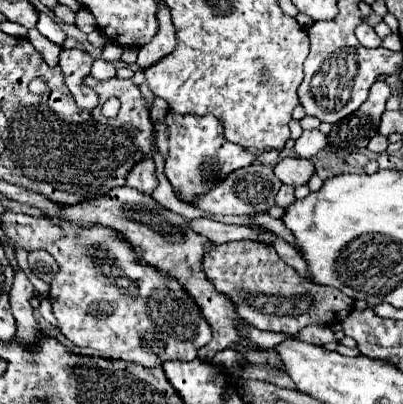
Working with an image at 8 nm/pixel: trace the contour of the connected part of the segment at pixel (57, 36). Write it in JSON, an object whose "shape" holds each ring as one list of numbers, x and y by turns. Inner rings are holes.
{"shape":[[45,16,45,24,37,24,37,30,55,44,63,44,63,40,67,38,65,32,59,28,59,24,55,24,49,16]]}

